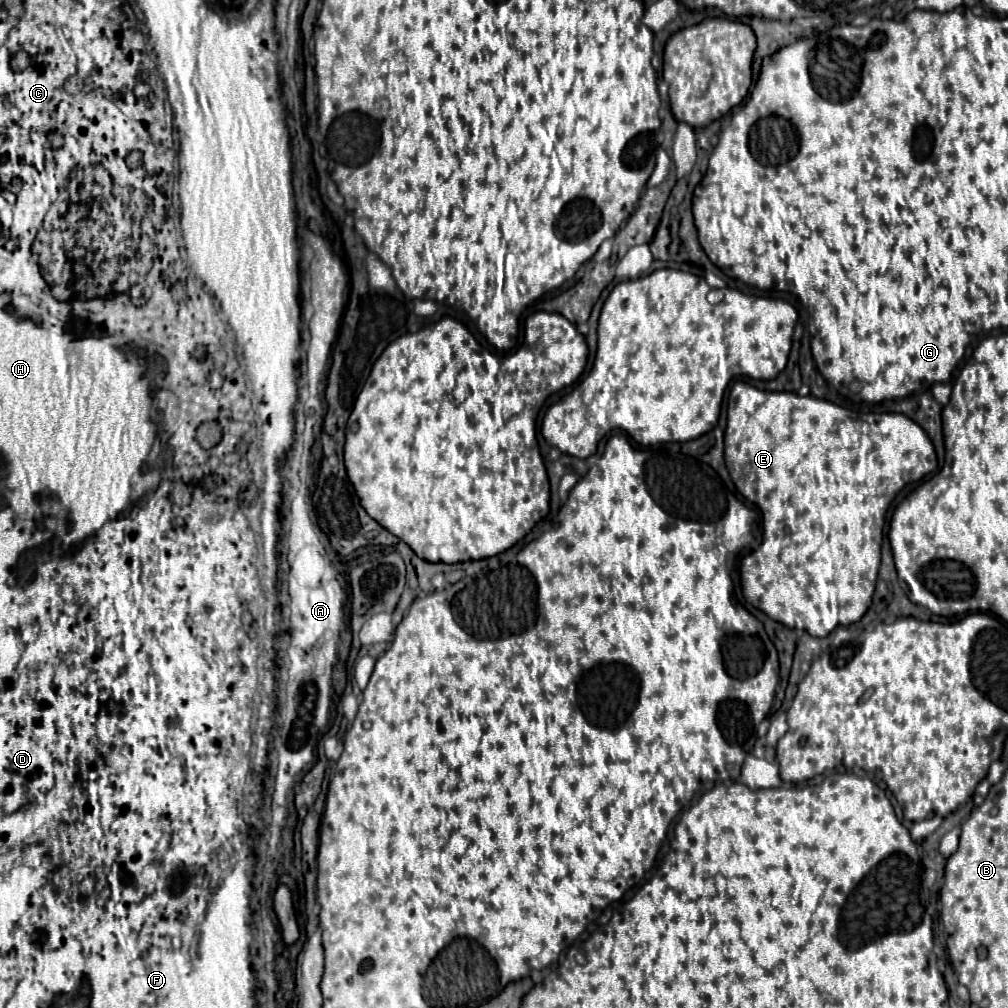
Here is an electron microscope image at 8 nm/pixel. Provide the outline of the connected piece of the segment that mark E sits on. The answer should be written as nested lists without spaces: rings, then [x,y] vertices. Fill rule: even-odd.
[[[735,381],[731,391],[729,391],[729,401],[727,401],[727,429],[725,429],[725,463],[727,469],[731,473],[731,479],[737,487],[737,491],[747,497],[749,501],[753,501],[761,513],[763,513],[763,541],[761,545],[743,557],[739,573],[741,573],[741,589],[743,589],[743,597],[747,599],[747,603],[751,603],[753,607],[761,609],[765,615],[769,615],[773,621],[779,621],[791,629],[799,627],[805,629],[807,633],[811,633],[813,637],[825,637],[829,635],[839,623],[841,625],[851,625],[855,621],[859,621],[865,611],[871,605],[871,597],[875,591],[875,581],[877,581],[877,571],[879,571],[879,563],[881,563],[881,533],[883,533],[883,523],[885,523],[885,513],[893,501],[893,497],[911,481],[919,481],[925,475],[933,473],[937,469],[937,457],[935,457],[935,449],[933,443],[929,441],[929,437],[925,435],[925,431],[909,417],[901,415],[901,413],[855,413],[849,409],[843,409],[831,401],[825,399],[817,399],[817,397],[799,397],[797,393],[789,393],[789,391],[761,391],[745,381]],[[751,481],[755,483],[755,489],[751,493]],[[781,483],[781,491],[779,495],[771,497],[773,491],[779,487]],[[783,541],[787,549],[781,551]]]

